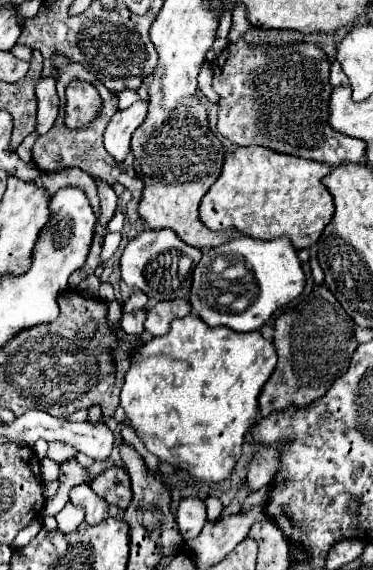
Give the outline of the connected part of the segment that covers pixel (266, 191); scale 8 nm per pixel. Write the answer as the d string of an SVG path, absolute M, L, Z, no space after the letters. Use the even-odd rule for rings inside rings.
M238 147L234 153L228 153L224 159L224 167L216 183L200 201L200 221L212 229L222 231L228 227L238 229L240 233L254 237L254 239L276 239L276 237L290 237L296 249L306 249L314 245L322 233L322 229L330 223L334 215L334 199L328 193L322 177L330 171L326 163L308 161L302 157L280 155L266 147Z

